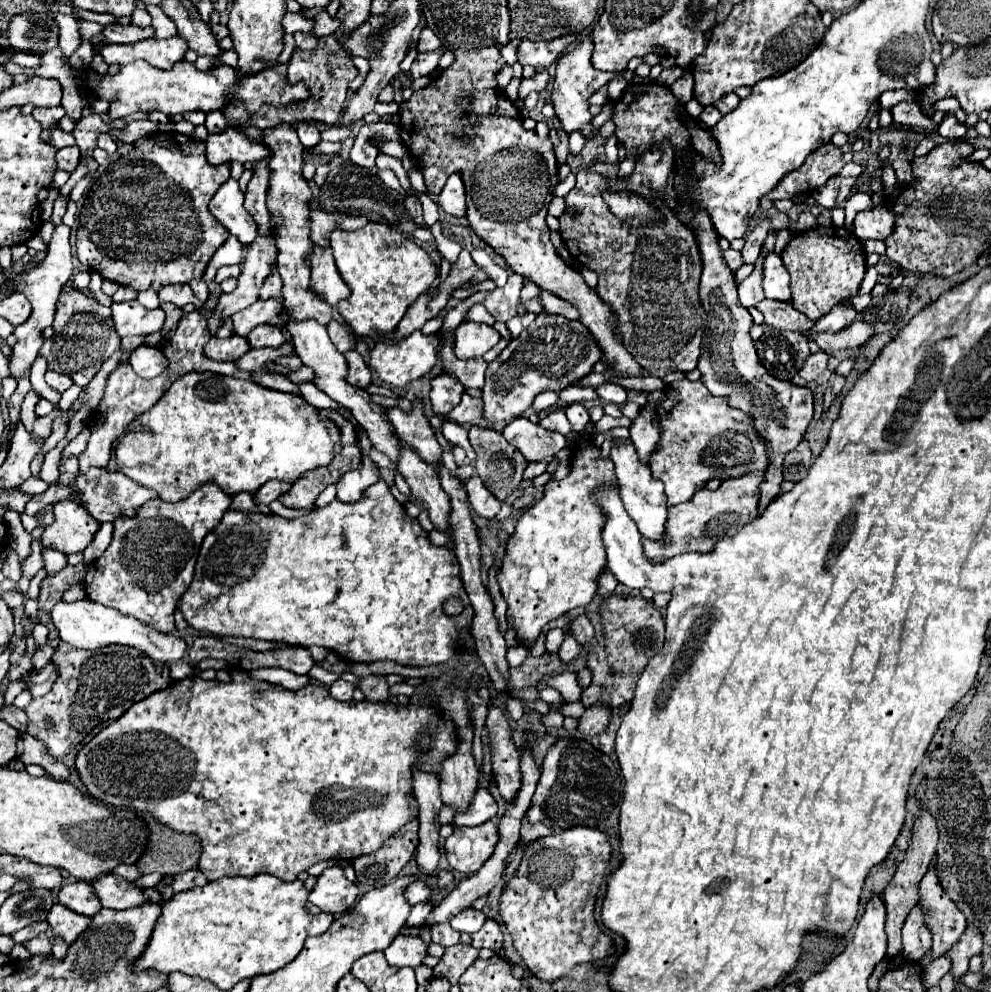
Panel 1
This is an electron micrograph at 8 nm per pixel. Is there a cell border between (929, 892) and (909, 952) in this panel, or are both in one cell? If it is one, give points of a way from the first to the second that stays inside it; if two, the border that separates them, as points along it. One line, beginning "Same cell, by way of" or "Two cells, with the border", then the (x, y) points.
Two cells, with the border (917, 905), (920, 905), (921, 911), (923, 911), (924, 922), (926, 923), (928, 930), (932, 933), (930, 954)

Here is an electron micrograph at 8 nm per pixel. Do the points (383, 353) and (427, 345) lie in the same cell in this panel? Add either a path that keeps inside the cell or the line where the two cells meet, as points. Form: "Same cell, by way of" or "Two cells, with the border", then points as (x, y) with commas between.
Same cell, by way of (387, 358), (401, 368), (414, 353)

